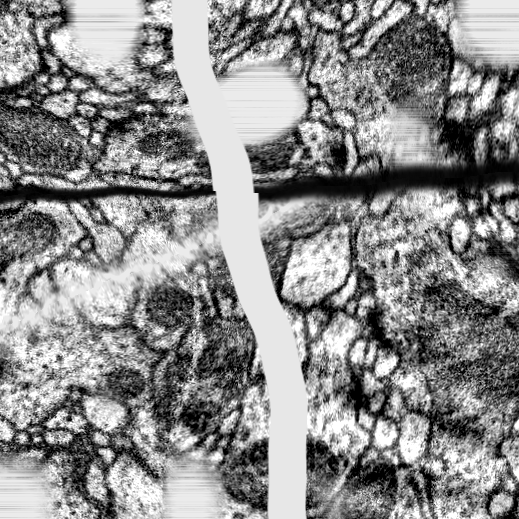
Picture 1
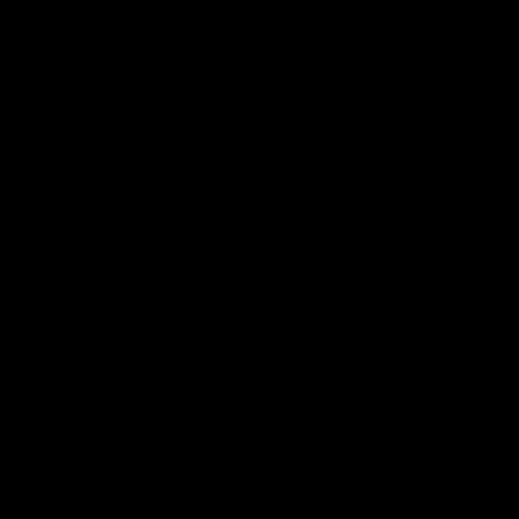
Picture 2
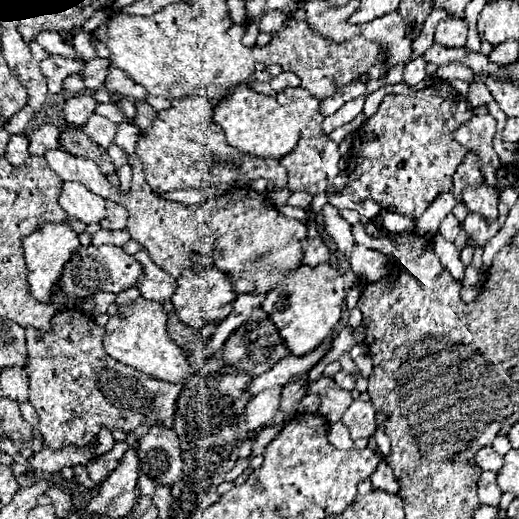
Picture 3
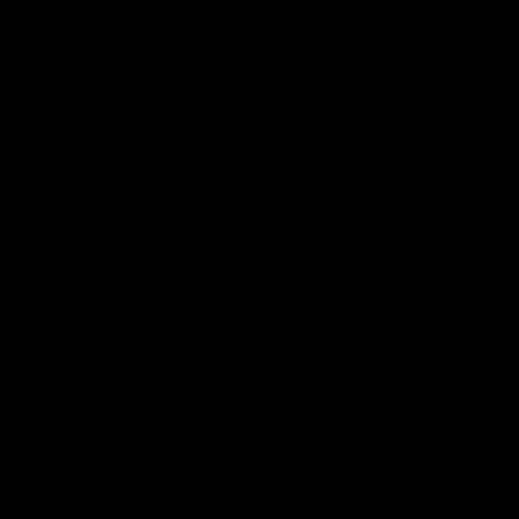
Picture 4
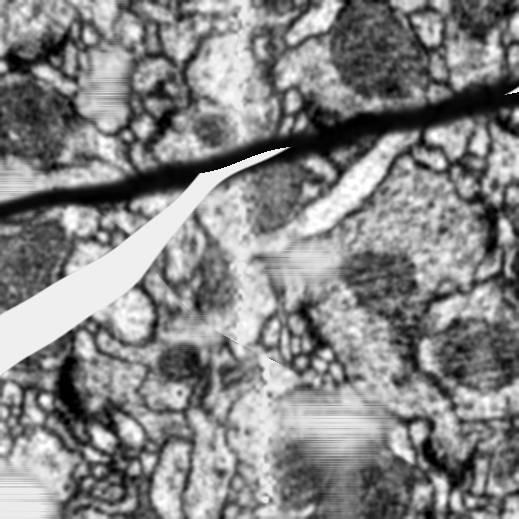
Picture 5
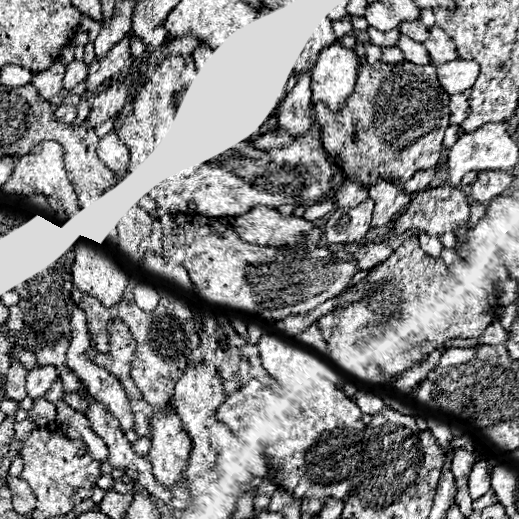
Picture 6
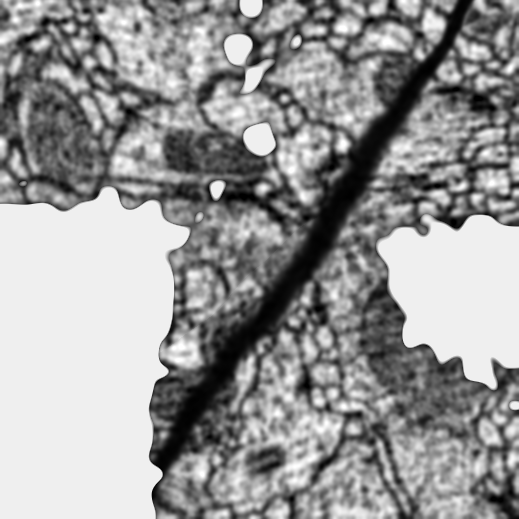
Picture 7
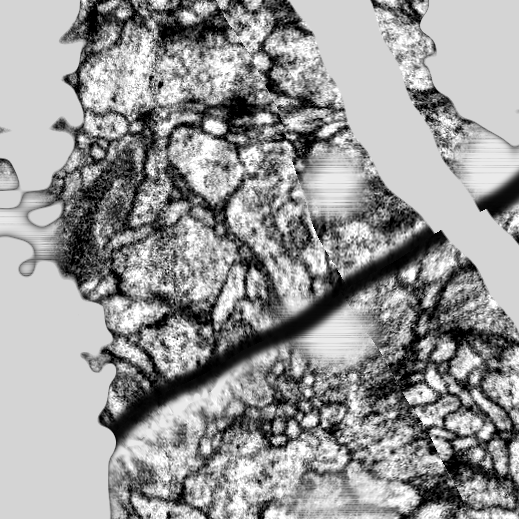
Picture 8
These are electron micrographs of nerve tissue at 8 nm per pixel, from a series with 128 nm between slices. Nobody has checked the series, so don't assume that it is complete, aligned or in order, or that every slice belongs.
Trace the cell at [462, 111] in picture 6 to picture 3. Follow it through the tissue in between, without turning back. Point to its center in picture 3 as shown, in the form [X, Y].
[413, 73]

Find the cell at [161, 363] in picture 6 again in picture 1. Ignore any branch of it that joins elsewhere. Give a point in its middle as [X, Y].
[173, 306]

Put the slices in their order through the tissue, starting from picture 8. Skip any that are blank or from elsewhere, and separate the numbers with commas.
8, 3, 7, 1, 5, 6

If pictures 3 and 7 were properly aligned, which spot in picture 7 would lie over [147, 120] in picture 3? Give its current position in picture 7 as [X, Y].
[130, 114]

